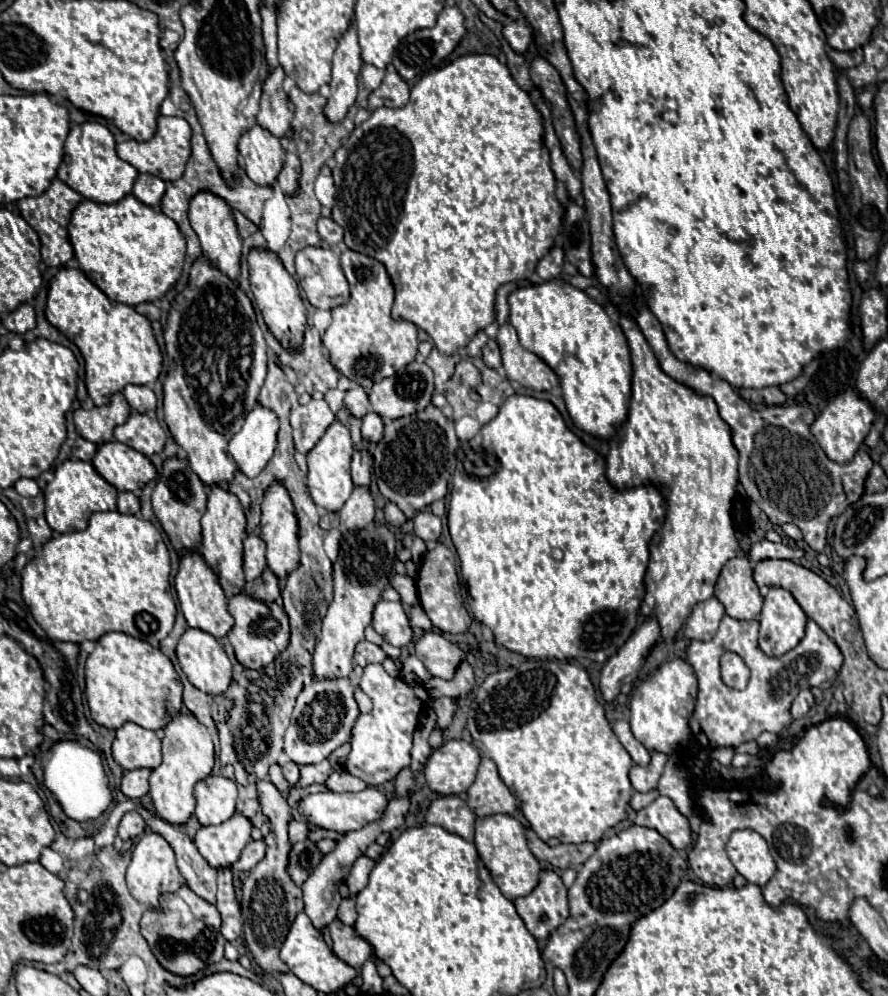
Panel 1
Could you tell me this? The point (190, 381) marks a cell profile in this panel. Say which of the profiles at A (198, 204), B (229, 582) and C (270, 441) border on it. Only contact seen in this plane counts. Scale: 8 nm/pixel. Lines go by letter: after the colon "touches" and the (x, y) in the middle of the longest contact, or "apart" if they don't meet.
A: touches (218, 268)
B: touches (217, 484)
C: touches (234, 434)

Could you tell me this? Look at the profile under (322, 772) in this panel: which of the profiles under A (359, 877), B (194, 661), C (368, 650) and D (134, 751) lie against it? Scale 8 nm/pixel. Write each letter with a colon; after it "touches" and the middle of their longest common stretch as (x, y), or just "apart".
A: apart
B: apart
C: apart
D: apart

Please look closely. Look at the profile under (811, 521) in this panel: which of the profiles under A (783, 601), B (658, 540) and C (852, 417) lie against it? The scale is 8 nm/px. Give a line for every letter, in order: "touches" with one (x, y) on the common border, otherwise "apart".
A: apart
B: touches (694, 392)
C: touches (823, 450)

